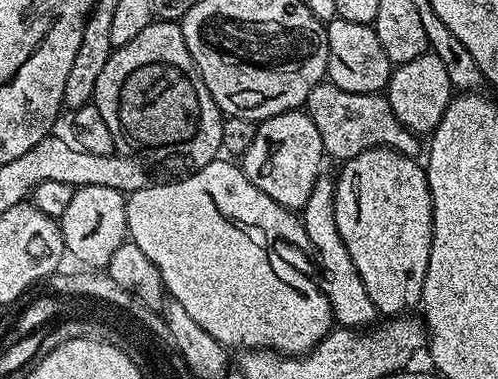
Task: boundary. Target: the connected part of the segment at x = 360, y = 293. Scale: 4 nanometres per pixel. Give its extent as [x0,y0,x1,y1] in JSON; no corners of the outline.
[300,172,379,328]

